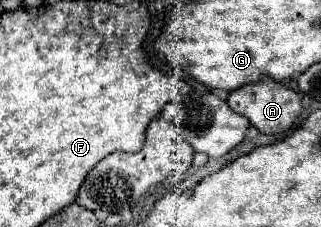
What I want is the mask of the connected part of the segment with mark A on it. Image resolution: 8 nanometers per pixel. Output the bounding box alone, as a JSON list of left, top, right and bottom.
[228,78,302,134]

